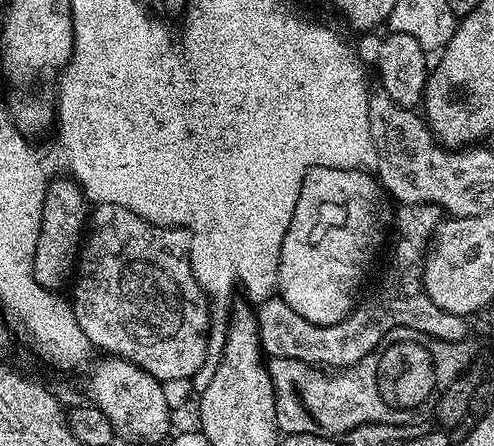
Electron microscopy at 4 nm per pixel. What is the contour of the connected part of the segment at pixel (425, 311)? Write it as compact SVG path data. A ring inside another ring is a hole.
M402 204L395 209L394 220L395 216L397 240L396 249L394 249L392 252L392 265L389 266L388 273L385 274L384 281L382 281L380 284L380 289L378 289L373 296L366 297L367 295L365 295L363 299L357 303L356 307L352 309L351 314L349 314L349 316L342 322L338 322L334 326L318 326L314 322L306 322L306 318L302 318L302 314L294 314L294 310L290 310L290 306L286 306L286 302L279 298L263 301L263 303L261 303L259 307L255 309L256 321L258 322L258 334L260 335L260 347L265 357L271 358L277 356L278 358L298 358L302 362L311 364L321 370L339 370L341 368L352 368L357 362L359 362L359 360L366 358L366 354L370 354L376 349L378 342L382 342L382 338L385 336L385 334L390 330L394 330L395 328L413 328L419 332L426 333L428 336L432 337L433 340L454 340L460 342L467 337L464 335L466 335L468 332L469 321L463 316L455 316L446 310L442 310L438 306L434 306L434 302L430 302L430 298L424 289L424 257L428 255L428 249L432 243L432 237L442 220L440 208L438 206L434 206L433 204Z

